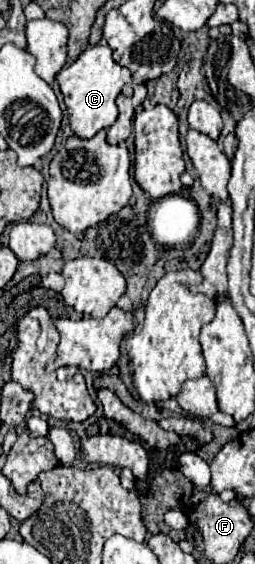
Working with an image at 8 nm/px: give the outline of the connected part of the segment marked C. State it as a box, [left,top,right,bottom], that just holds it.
[57,43,131,139]

